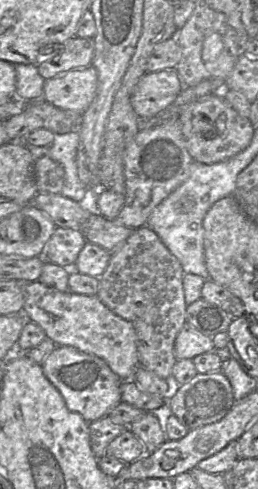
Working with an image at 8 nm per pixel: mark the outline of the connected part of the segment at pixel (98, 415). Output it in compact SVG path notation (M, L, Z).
M57 346L41 365L44 375L60 392L67 408L80 414L88 423L108 416L121 402L120 386L123 381L103 359L95 355L70 346Z

